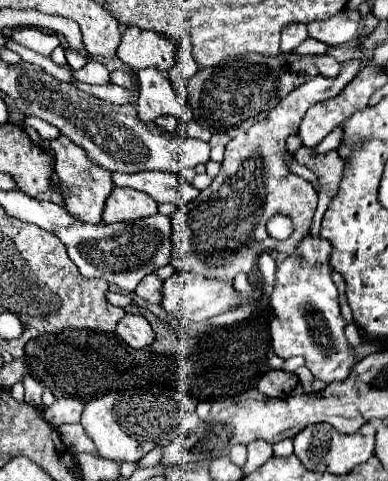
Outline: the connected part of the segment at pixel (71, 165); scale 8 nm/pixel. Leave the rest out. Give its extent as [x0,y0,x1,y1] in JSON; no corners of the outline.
[26,129,114,223]

